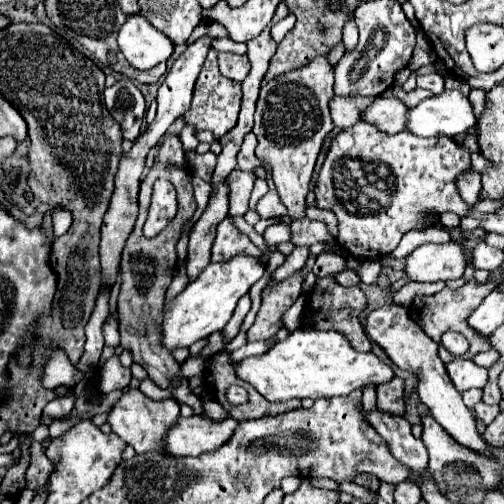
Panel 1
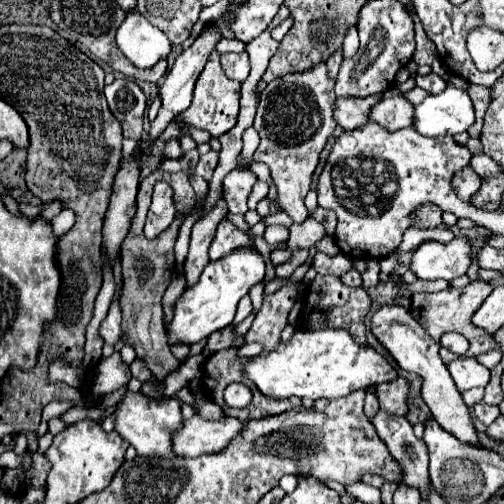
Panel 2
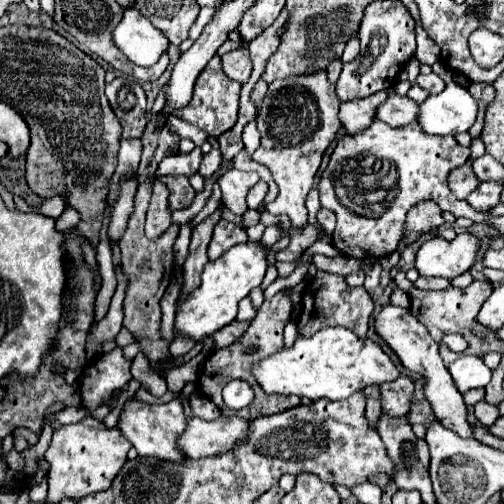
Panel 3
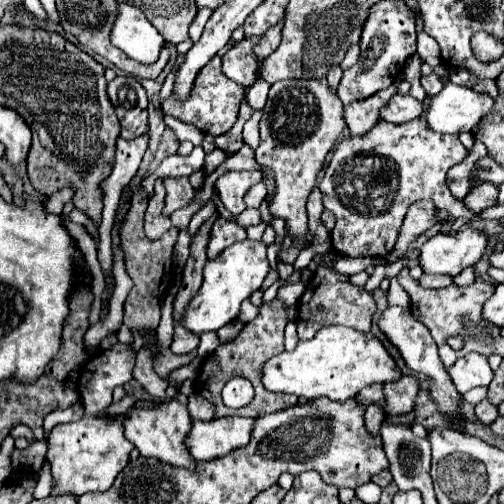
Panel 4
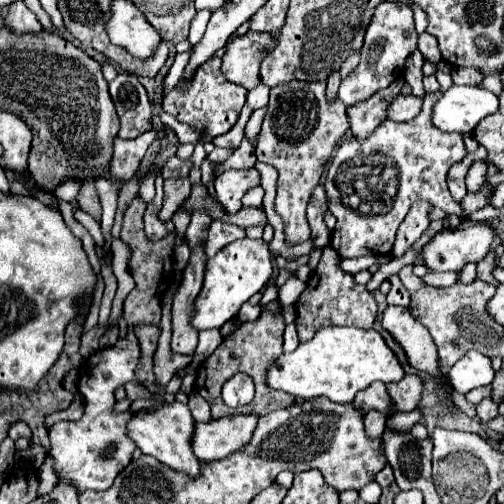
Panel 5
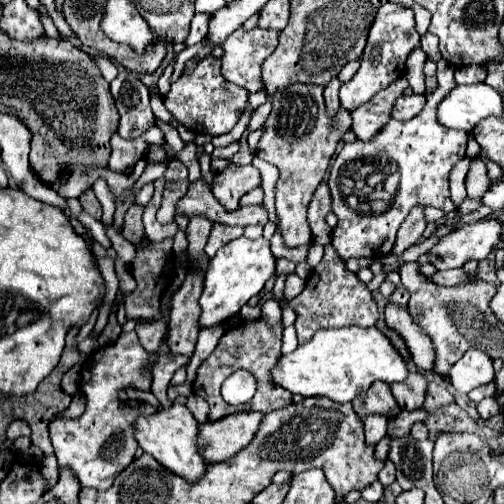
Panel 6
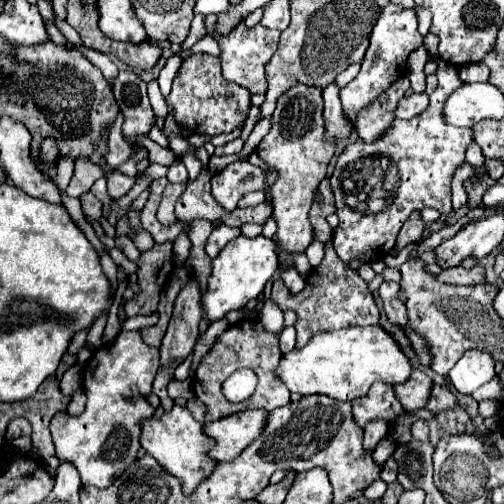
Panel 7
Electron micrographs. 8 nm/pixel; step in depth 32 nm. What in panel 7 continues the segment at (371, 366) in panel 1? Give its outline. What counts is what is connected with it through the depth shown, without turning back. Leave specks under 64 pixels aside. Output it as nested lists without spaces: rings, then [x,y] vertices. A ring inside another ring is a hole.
[[[380,324],[344,328],[340,332],[320,332],[310,342],[282,356],[276,374],[284,380],[290,392],[326,394],[336,400],[354,400],[368,394],[374,382],[404,384],[412,374],[412,362],[400,350],[398,342]]]

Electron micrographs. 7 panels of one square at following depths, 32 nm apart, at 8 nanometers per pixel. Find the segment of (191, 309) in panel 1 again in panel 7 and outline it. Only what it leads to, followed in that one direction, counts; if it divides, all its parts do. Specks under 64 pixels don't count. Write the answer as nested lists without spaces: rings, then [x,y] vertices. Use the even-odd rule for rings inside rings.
[[[238,236],[232,240],[214,260],[212,260],[212,276],[208,280],[208,292],[204,296],[204,308],[208,314],[208,320],[220,320],[230,310],[240,310],[244,304],[252,298],[258,298],[266,286],[266,282],[274,276],[278,268],[278,254],[276,254],[276,242],[266,236],[246,238]]]

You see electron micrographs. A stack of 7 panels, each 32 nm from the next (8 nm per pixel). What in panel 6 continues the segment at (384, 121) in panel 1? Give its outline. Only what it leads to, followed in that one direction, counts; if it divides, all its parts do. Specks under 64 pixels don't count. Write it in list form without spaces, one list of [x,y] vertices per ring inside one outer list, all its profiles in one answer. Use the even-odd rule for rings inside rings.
[[[410,94],[410,96],[400,96],[396,100],[396,106],[392,110],[392,116],[396,120],[410,120],[414,118],[416,114],[422,112],[426,104],[426,96],[424,94]]]

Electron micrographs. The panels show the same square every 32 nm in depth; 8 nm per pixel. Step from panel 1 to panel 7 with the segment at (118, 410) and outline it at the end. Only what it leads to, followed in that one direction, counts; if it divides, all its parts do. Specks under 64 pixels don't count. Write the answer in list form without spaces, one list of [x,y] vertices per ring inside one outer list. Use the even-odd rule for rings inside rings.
[[[172,408],[170,412],[164,412],[160,420],[150,418],[142,424],[142,448],[158,460],[158,464],[176,476],[182,484],[182,490],[186,496],[190,496],[216,468],[216,460],[210,458],[210,450],[214,448],[214,440],[206,436],[200,422],[192,418],[192,414],[186,408]]]

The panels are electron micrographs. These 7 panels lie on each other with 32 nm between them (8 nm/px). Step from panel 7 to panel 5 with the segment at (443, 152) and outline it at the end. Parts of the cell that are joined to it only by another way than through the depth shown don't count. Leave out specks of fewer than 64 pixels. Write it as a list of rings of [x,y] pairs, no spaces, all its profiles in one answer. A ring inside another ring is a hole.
[[[440,60],[436,64],[440,90],[424,96],[422,112],[408,122],[386,120],[366,140],[344,140],[330,162],[326,176],[326,192],[330,212],[338,218],[338,228],[332,230],[330,244],[340,258],[356,256],[386,256],[394,246],[394,236],[414,202],[430,202],[446,214],[462,216],[460,204],[452,200],[446,176],[452,164],[466,156],[460,132],[442,132],[432,124],[432,108],[436,100],[452,86],[452,66]],[[388,178],[398,178],[398,188],[388,188]]]

